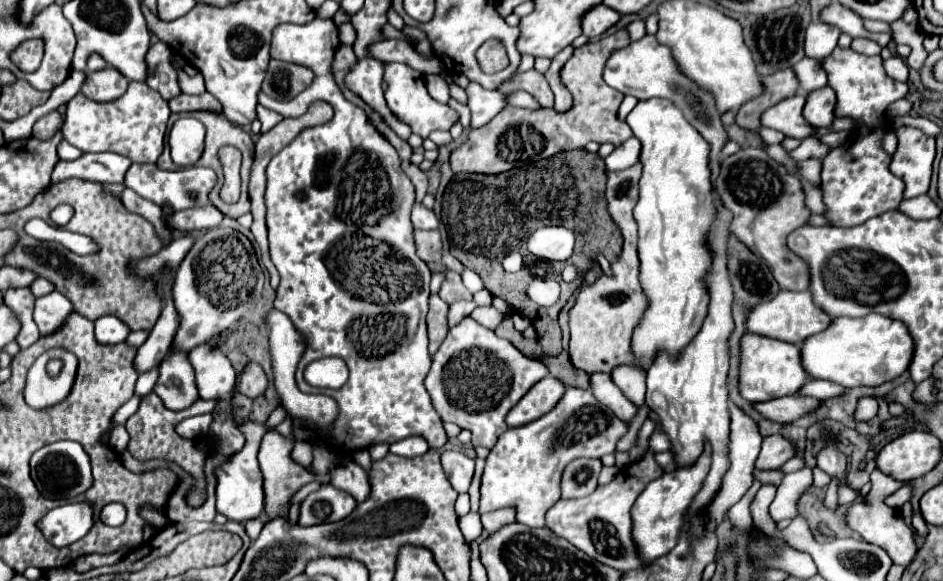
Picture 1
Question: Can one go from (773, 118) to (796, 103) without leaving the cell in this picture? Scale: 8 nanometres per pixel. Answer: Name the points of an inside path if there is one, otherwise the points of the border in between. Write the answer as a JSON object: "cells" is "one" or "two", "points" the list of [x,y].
{"cells":"one","points":[[784,111]]}

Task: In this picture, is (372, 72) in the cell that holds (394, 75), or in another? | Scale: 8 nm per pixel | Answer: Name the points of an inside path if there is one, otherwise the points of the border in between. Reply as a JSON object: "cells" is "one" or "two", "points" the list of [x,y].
{"cells":"two","points":[[383,63],[384,84]]}

